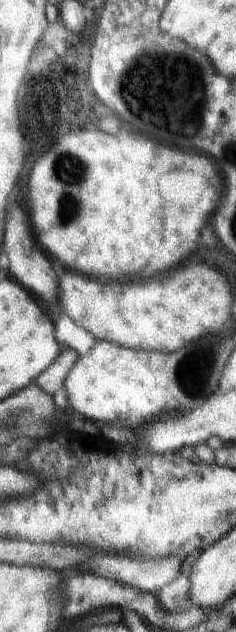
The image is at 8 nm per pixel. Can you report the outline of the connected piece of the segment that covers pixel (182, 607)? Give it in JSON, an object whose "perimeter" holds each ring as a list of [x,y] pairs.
{"perimeter":[[[181,574],[165,584],[156,594],[157,605],[172,614],[186,612],[192,606],[191,580]]]}

